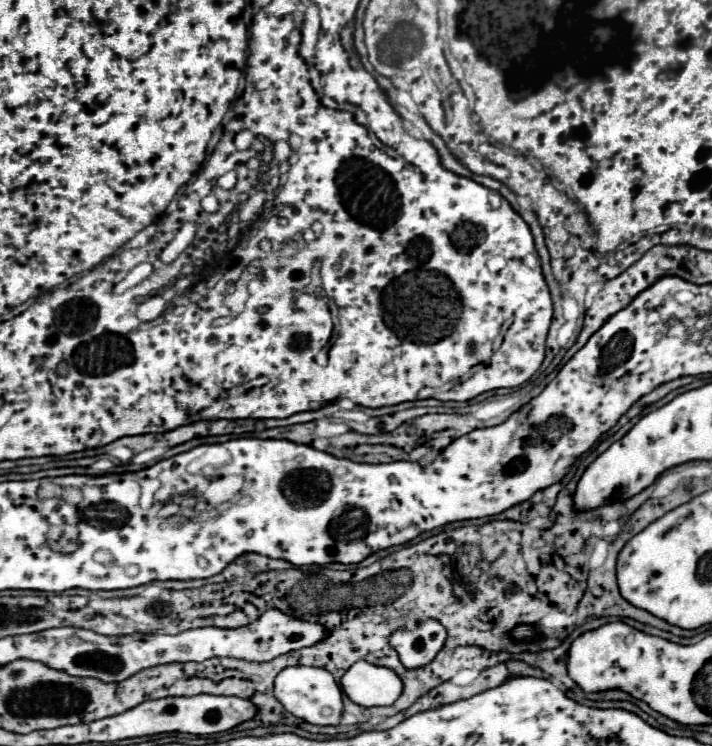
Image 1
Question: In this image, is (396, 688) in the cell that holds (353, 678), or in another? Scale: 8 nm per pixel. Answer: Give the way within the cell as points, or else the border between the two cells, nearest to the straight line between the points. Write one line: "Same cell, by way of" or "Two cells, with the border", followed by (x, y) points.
Same cell, by way of (374, 682)

